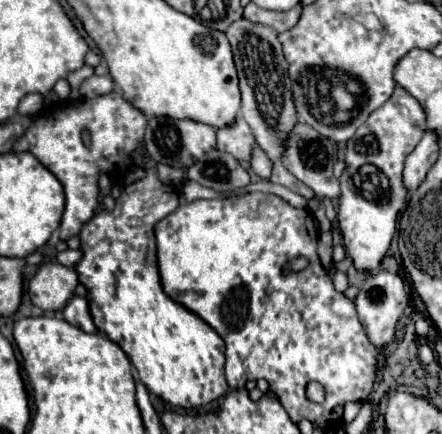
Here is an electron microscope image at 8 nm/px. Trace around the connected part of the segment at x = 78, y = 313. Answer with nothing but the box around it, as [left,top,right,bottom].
[63,296,99,334]

